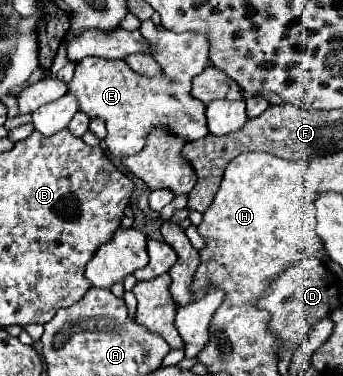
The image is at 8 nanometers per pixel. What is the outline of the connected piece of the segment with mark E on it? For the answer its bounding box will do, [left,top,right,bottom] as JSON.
[70,19,208,156]

